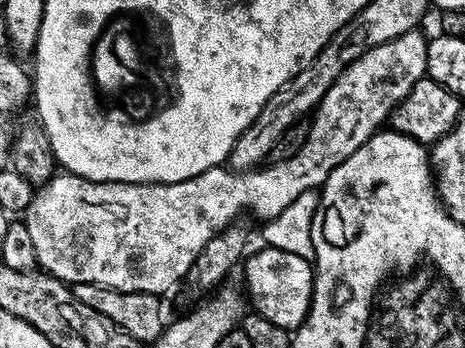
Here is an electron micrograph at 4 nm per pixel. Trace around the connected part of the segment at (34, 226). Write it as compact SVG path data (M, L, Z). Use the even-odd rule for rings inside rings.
M419 28L406 31L406 35L398 35L398 39L390 39L388 43L378 43L378 47L370 47L370 51L354 59L354 63L338 75L330 91L326 91L316 106L311 118L310 135L306 143L302 143L298 155L290 155L290 159L285 161L277 161L255 171L229 171L217 167L202 171L202 175L182 183L165 185L91 181L88 177L79 177L67 171L57 172L31 194L26 206L28 217L23 218L25 227L30 231L30 240L34 243L37 266L69 286L94 283L123 293L164 295L167 289L174 288L179 281L187 278L189 267L194 259L198 259L198 251L210 243L213 235L233 224L243 209L249 209L254 216L261 217L261 222L271 221L283 209L290 207L302 191L319 190L338 163L354 155L362 143L376 134L383 126L380 124L391 118L392 108L402 103L402 99L410 95L414 83L418 83L418 79L428 72L429 38L423 37L420 32Z

